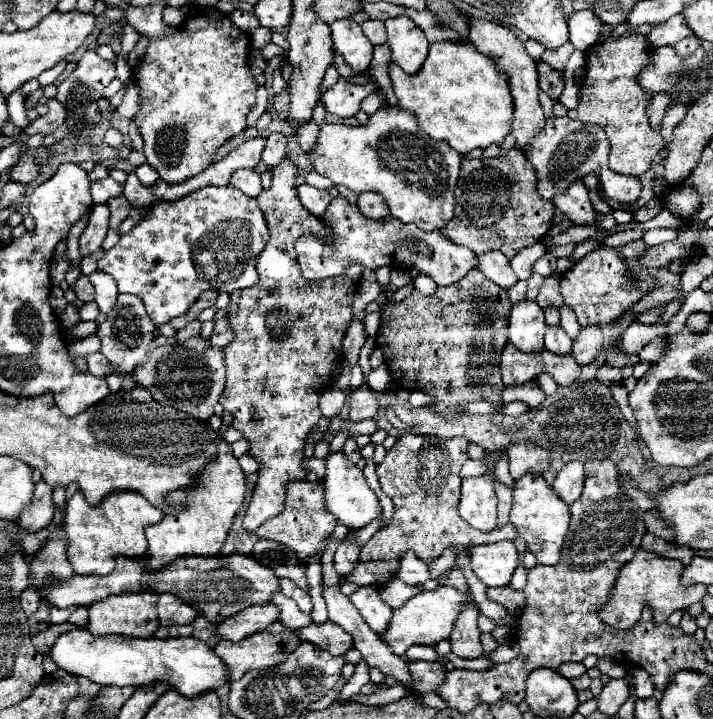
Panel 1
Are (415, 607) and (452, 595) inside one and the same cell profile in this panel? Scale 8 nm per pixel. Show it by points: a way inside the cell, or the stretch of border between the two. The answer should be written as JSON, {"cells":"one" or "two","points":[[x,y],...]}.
{"cells":"one","points":[[434,607]]}

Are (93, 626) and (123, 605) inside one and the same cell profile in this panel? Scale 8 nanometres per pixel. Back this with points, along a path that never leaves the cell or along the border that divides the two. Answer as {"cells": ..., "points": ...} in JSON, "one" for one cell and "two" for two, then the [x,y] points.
{"cells":"one","points":[[109,620]]}

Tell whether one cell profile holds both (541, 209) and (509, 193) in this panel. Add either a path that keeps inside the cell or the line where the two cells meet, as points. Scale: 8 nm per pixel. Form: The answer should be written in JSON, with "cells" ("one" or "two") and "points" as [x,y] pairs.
{"cells":"one","points":[[526,199]]}

